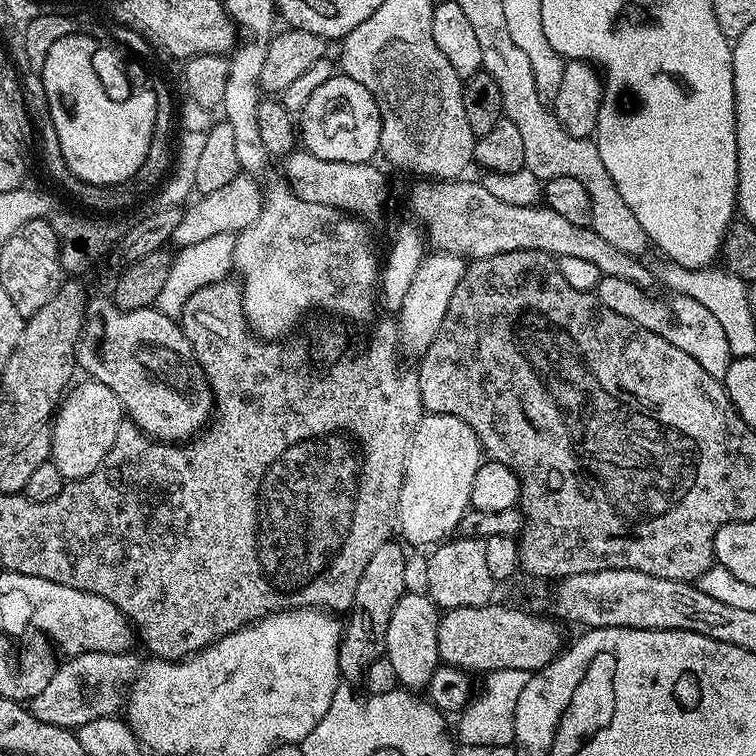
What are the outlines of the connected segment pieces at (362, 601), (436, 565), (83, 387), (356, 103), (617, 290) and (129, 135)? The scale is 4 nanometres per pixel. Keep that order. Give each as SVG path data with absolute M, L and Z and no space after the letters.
M395 539L385 542L374 550L370 562L366 562L366 570L362 570L362 578L358 578L358 590L354 590L354 602L346 613L342 624L340 645L338 646L338 666L340 675L349 685L361 683L370 666L379 656L384 655L386 642L386 626L390 626L390 614L394 614L394 606L404 596L406 586L406 558L409 553L403 543L396 544Z
M472 536L449 538L433 547L427 553L428 591L426 595L441 610L461 608L462 606L482 606L493 603L492 591L498 588L497 581L490 574L486 563L486 546L483 540Z
M84 378L81 381L80 385L77 383L61 399L50 424L51 459L54 466L58 466L58 470L64 475L65 481L86 478L86 474L94 474L94 470L98 470L106 454L110 454L110 446L114 446L114 437L118 435L120 421L126 416L120 406L118 394L114 394L110 386L91 378Z
M337 74L310 97L310 102L306 102L298 116L298 132L306 151L318 158L367 164L373 159L372 155L380 152L382 118L378 102L374 102L374 94L370 94L362 82Z
M601 276L594 291L602 306L610 306L614 314L622 314L622 318L630 318L630 322L646 330L654 330L658 338L666 338L666 342L678 346L678 350L686 350L686 354L690 354L690 358L694 358L706 374L723 381L733 354L721 324L700 302L679 294L669 295L669 300L663 300L660 296L651 296L651 291L640 288L634 282L626 282L626 278L613 276Z
M83 32L58 39L40 69L40 87L44 89L44 101L58 132L65 169L72 171L80 184L123 186L138 166L146 162L146 150L150 150L146 136L149 130L154 130L156 96L144 92L144 96L136 96L128 104L104 100L100 84L96 84L96 76L88 68L88 56L92 56L92 47L97 43L96 38Z

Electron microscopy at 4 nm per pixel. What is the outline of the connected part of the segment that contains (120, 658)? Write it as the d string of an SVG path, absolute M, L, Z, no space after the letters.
M83 652L63 661L50 678L46 690L30 702L34 718L51 726L75 730L94 718L115 716L125 707L128 690L136 679L138 663L128 652Z

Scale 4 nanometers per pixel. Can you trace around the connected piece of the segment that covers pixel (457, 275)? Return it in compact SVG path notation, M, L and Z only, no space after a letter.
M438 251L425 255L418 266L418 274L414 274L414 282L410 282L410 290L406 290L398 309L400 343L413 352L413 357L423 356L430 342L434 342L434 334L438 334L438 326L442 326L442 317L450 306L450 298L454 298L454 290L458 290L458 282L462 282L465 267L465 257Z

